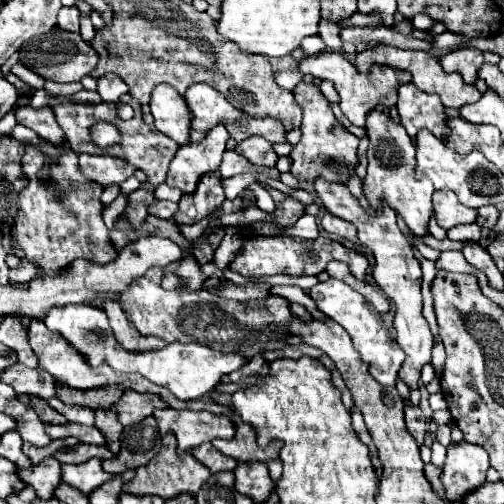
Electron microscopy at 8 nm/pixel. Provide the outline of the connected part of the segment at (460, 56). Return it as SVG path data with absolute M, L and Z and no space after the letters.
M462 48L446 54L440 58L440 64L446 72L460 72L468 84L476 84L478 80L478 70L484 64L484 56L480 50L474 48Z

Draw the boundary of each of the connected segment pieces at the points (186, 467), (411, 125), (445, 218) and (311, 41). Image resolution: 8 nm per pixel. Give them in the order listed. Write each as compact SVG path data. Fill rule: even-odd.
M168 434L168 440L166 440L166 444L162 444L160 452L146 466L136 468L136 476L128 484L124 484L122 492L138 494L138 496L154 494L160 498L176 498L180 494L196 494L200 490L200 486L204 484L204 480L208 480L210 474L212 472L208 468L204 468L204 464L200 464L190 452L178 454L176 438L172 434Z
M412 82L398 88L398 114L408 136L416 140L422 128L428 128L440 140L448 138L448 116L436 94L426 94L418 90Z
M438 190L434 192L434 208L436 208L436 222L450 230L458 224L472 224L478 216L476 210L464 206L454 192Z
M310 36L310 38L304 38L304 40L302 40L300 48L304 50L306 56L314 56L314 54L318 54L318 52L324 52L324 50L326 50L326 44L322 42L320 36Z

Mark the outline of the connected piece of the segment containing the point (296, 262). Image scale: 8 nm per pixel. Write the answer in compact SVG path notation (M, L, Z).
M254 236L254 238L246 238L240 252L236 254L234 262L230 264L230 270L246 276L246 278L260 278L260 276L272 276L272 274L290 274L290 276L318 276L320 272L326 270L326 264L330 260L340 260L346 262L352 270L352 274L358 280L366 278L366 270L368 270L368 258L364 254L360 254L358 250L346 248L340 242L334 242L330 238L316 238L316 240L308 240L308 242L300 242L296 238L290 236Z

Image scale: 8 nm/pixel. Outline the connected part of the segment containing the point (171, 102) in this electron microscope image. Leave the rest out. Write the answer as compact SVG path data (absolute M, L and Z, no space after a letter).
M158 84L152 92L150 112L154 116L154 126L172 138L178 146L186 146L190 142L190 122L192 112L186 100L168 84Z

